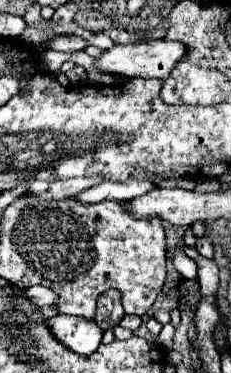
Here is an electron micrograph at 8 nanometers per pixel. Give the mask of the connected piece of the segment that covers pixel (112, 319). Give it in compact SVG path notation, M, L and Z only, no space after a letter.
M106 290L98 298L98 308L96 308L96 324L100 324L104 330L110 330L120 324L124 318L124 308L122 308L122 296L118 290Z

